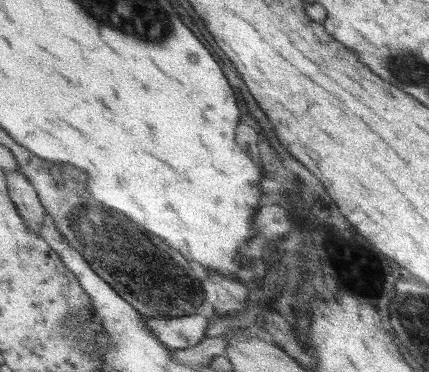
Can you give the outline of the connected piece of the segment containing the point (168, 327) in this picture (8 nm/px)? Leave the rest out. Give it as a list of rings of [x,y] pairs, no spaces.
[[[196,314],[184,317],[143,319],[156,339],[171,352],[199,344],[205,336],[205,328],[206,326],[208,328],[209,322],[209,318]]]

